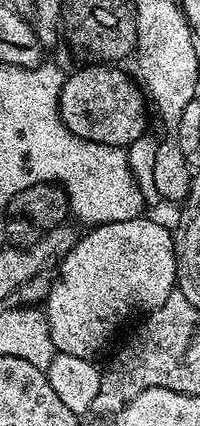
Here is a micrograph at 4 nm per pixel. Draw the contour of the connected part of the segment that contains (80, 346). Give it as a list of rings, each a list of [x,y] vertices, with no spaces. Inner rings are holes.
[[[149,217],[98,223],[85,232],[86,235],[81,235],[60,260],[61,268],[57,271],[57,279],[55,275],[52,280],[43,310],[49,321],[51,341],[58,352],[71,353],[71,357],[93,359],[108,345],[109,338],[120,329],[121,322],[136,307],[158,307],[174,290],[178,252],[175,250],[174,236]]]

